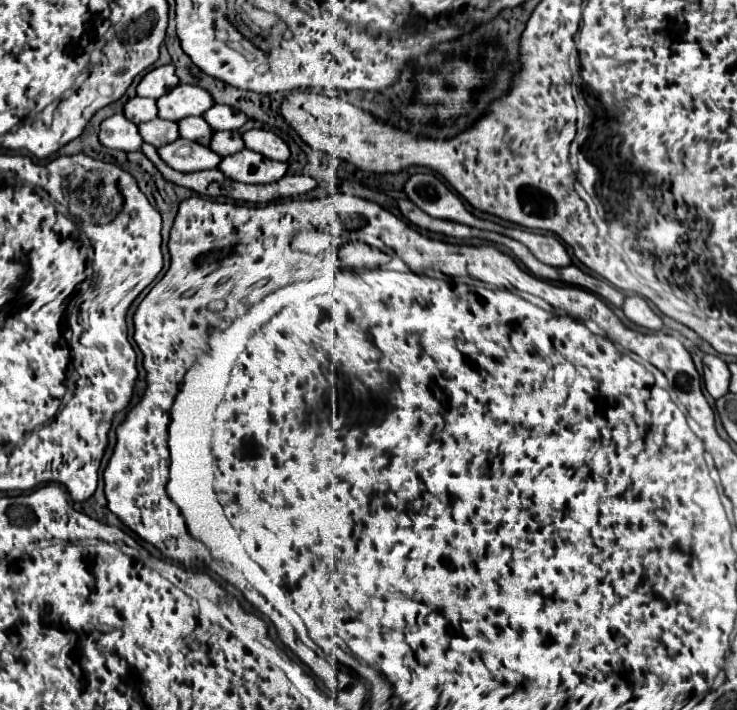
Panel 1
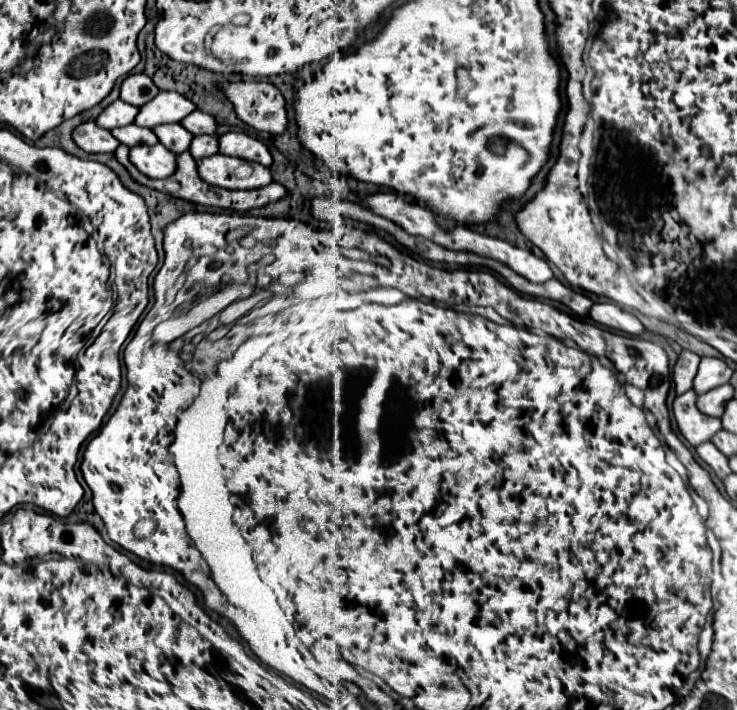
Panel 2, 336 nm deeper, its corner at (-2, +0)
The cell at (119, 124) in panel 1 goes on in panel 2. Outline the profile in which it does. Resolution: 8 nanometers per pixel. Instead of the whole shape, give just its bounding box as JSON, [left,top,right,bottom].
[72,121,120,153]

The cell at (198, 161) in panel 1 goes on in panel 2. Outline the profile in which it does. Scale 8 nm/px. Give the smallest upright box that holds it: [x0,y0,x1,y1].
[130,145,178,179]

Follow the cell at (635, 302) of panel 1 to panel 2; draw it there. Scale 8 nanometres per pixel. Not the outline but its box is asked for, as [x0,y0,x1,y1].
[590,303,644,335]

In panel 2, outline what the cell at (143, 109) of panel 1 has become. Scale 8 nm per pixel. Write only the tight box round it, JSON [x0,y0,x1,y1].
[96,99,140,131]

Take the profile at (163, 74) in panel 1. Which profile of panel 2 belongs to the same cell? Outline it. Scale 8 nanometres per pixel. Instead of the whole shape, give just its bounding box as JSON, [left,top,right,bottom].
[120,73,160,107]

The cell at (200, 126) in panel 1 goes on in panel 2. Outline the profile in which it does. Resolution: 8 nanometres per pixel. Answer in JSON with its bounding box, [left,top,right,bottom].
[154,123,194,153]

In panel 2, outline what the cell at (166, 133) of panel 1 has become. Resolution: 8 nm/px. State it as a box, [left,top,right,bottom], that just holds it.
[112,123,158,147]

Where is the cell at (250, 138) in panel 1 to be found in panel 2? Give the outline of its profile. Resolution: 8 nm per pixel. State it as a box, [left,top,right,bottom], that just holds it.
[220,131,272,167]

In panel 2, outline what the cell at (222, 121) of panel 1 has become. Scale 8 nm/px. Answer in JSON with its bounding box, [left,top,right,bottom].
[182,109,216,135]

